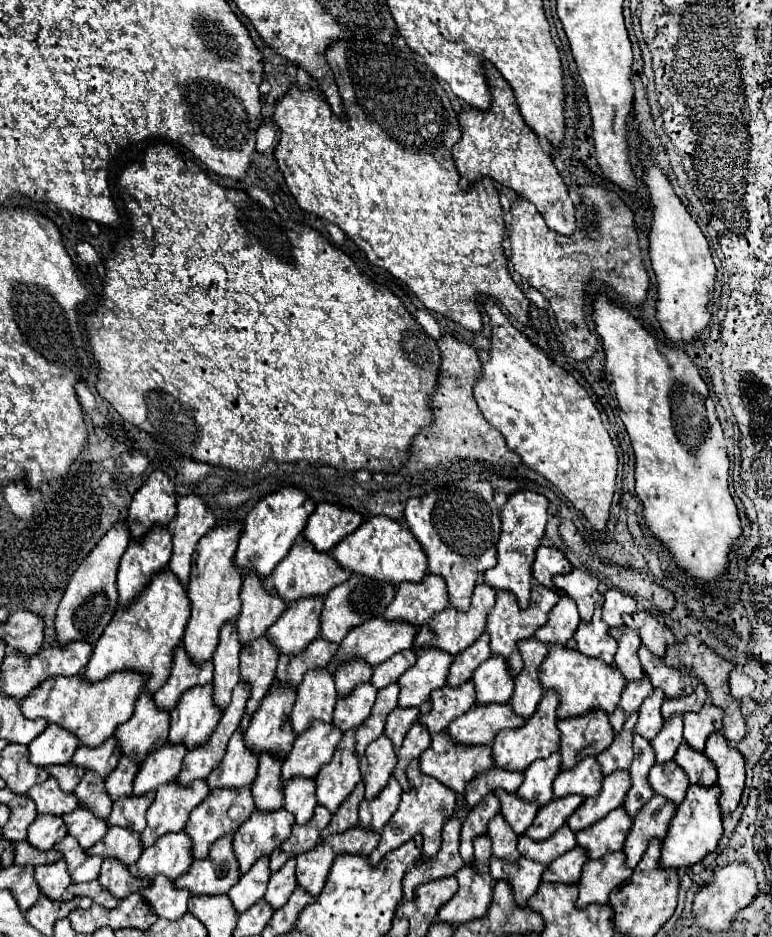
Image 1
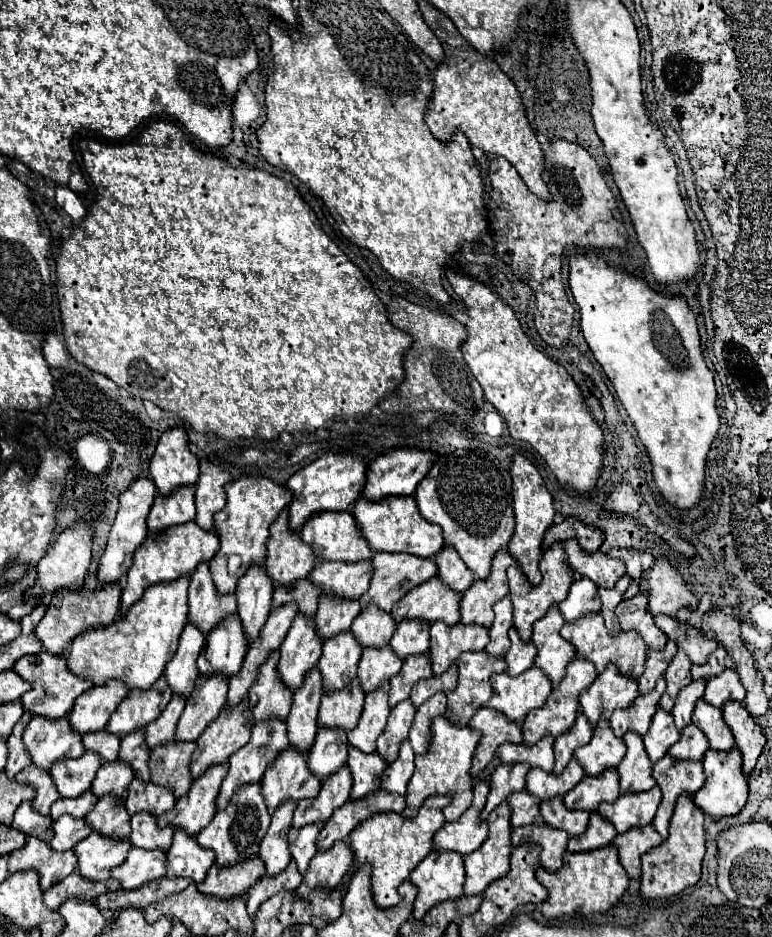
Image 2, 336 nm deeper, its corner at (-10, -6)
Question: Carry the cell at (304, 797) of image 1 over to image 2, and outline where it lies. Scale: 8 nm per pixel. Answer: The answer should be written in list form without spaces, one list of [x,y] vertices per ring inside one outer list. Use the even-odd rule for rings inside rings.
[[[320,727],[316,741],[310,747],[310,757],[308,757],[310,771],[320,779],[326,779],[346,763],[346,747],[348,747],[346,731]]]

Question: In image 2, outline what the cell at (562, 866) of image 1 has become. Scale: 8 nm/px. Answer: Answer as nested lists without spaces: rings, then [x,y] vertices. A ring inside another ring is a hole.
[[[594,811],[594,813],[590,813],[588,829],[582,835],[572,837],[568,841],[568,851],[578,853],[578,851],[598,849],[598,847],[610,845],[614,837],[616,837],[616,827],[610,825],[610,821],[606,817],[598,815],[598,811]]]

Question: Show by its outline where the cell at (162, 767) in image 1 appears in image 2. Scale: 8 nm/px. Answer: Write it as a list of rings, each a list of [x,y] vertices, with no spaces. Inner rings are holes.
[[[222,675],[200,677],[194,691],[186,699],[186,707],[180,715],[176,741],[196,741],[212,719],[216,719],[226,703],[228,679]]]

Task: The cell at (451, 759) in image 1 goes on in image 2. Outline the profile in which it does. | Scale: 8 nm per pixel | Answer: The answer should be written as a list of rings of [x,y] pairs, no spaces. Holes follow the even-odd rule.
[[[480,707],[472,721],[470,727],[482,733],[482,739],[476,747],[474,759],[472,759],[472,777],[476,777],[494,757],[496,749],[510,741],[510,743],[522,743],[522,727],[520,723],[510,723],[510,719],[506,719],[502,713],[488,709],[488,707]]]

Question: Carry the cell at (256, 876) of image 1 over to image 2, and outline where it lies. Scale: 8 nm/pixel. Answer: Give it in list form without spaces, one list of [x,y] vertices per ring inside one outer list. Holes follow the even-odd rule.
[[[286,801],[278,805],[278,809],[272,813],[272,823],[268,827],[268,833],[260,843],[260,855],[266,863],[268,875],[276,875],[292,859],[288,851],[288,831],[292,827],[290,819],[292,819],[294,807],[296,807],[294,801]]]

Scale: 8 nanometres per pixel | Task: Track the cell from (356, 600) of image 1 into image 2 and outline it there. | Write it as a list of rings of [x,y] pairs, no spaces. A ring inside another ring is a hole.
[[[374,553],[372,557],[372,565],[374,565],[374,575],[370,581],[370,589],[360,597],[362,607],[366,605],[378,605],[380,609],[388,611],[392,609],[392,605],[404,597],[412,587],[432,579],[438,573],[438,567],[432,559],[422,559],[416,555],[390,555],[390,553]]]

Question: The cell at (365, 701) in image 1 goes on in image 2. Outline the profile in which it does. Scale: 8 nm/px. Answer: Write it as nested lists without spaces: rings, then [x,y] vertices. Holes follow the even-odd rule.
[[[364,647],[358,663],[358,679],[364,693],[374,691],[382,681],[392,679],[402,667],[402,659],[388,647]]]

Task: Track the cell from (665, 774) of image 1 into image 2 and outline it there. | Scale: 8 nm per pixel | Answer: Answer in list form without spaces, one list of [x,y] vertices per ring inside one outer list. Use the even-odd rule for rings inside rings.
[[[690,723],[682,729],[680,741],[674,743],[668,753],[674,759],[702,759],[706,749],[708,749],[706,735],[702,731],[698,731],[698,727],[694,727],[694,723]]]

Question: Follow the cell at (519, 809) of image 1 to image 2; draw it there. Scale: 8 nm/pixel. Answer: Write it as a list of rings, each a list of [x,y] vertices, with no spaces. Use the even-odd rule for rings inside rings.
[[[572,757],[562,775],[546,773],[542,769],[532,769],[526,777],[526,791],[534,793],[542,801],[546,801],[554,795],[566,795],[582,777],[584,777],[584,771],[582,771],[580,763]]]

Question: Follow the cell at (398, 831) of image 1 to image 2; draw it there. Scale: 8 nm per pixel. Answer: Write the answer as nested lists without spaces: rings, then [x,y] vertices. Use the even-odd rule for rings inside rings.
[[[438,715],[432,719],[430,725],[430,743],[424,755],[416,755],[416,771],[408,783],[408,793],[406,793],[406,809],[404,817],[414,817],[426,797],[432,795],[452,795],[452,803],[444,807],[446,821],[454,821],[466,811],[472,803],[472,777],[470,777],[470,763],[474,749],[480,741],[478,731],[472,731],[470,727],[458,727],[452,721],[448,721],[444,715]]]

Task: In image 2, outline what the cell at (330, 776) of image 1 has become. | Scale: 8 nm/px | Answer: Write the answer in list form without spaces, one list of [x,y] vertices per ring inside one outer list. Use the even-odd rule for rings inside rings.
[[[388,681],[382,683],[378,689],[370,691],[366,695],[366,703],[364,703],[364,711],[358,721],[358,727],[354,727],[354,731],[348,731],[350,745],[354,745],[364,753],[370,753],[376,749],[376,739],[386,727],[386,719],[390,715],[388,691],[390,691]]]

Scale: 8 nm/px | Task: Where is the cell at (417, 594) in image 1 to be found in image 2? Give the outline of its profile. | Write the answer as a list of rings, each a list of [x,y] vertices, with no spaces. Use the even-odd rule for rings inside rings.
[[[446,545],[436,557],[434,557],[436,565],[438,565],[438,577],[448,585],[452,587],[454,591],[458,593],[464,593],[472,581],[474,581],[474,575],[472,571],[464,565],[464,561],[460,559],[460,555],[454,551],[454,547]]]

